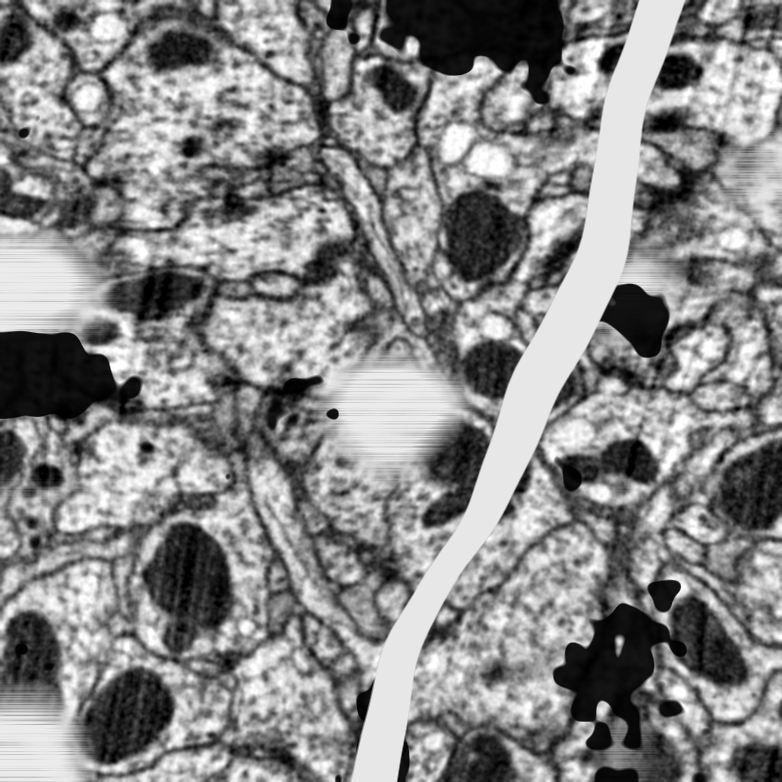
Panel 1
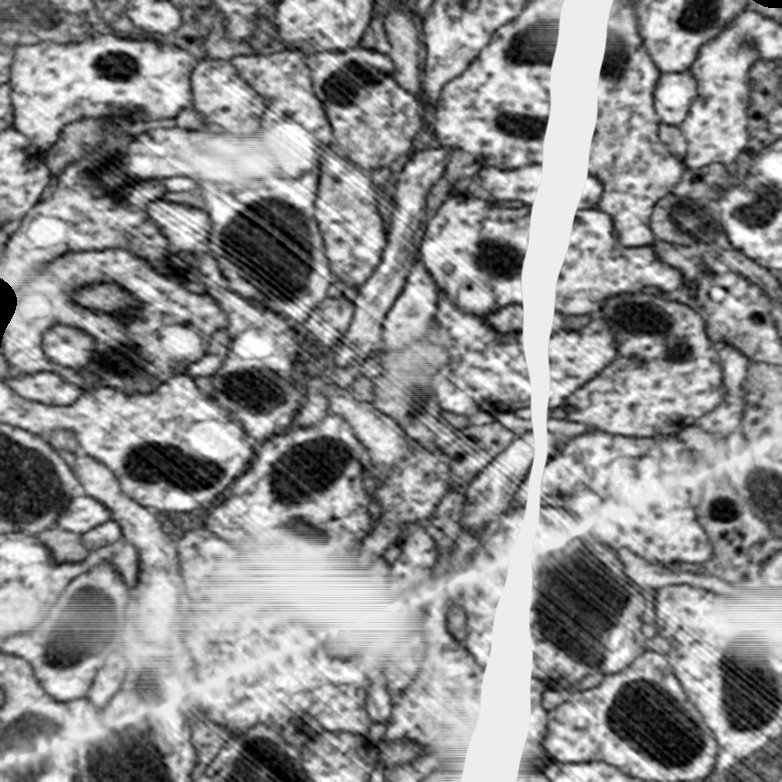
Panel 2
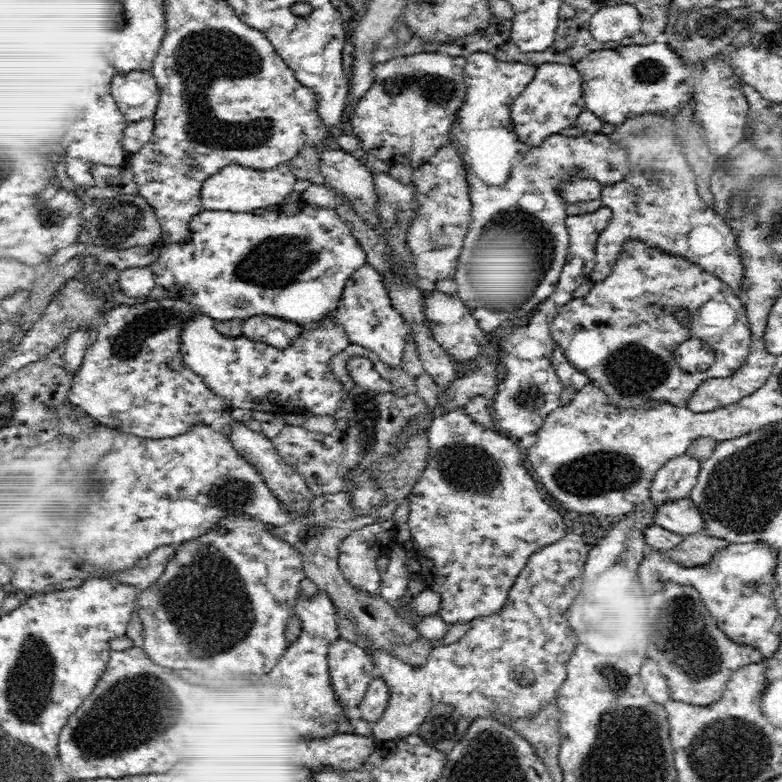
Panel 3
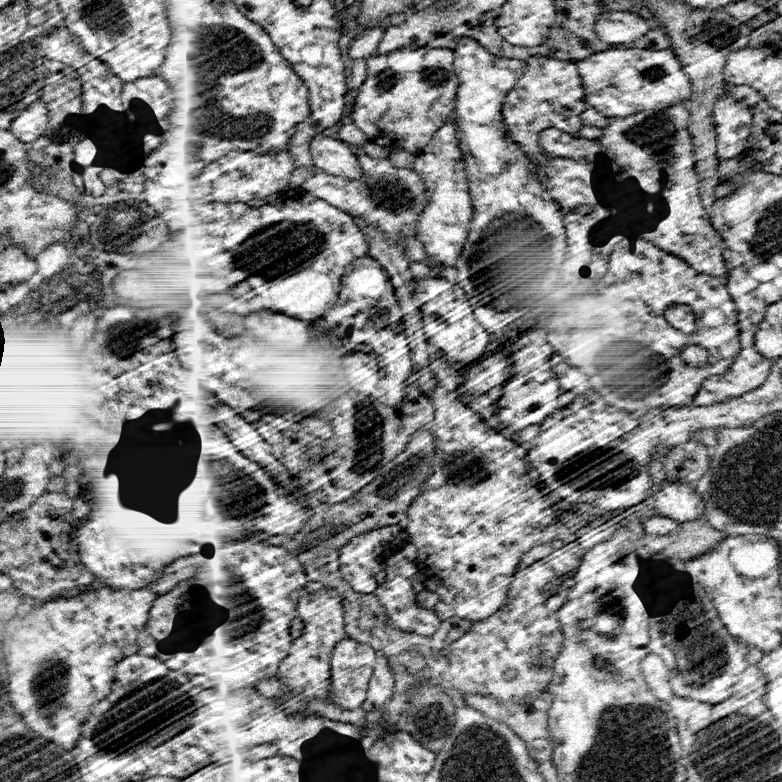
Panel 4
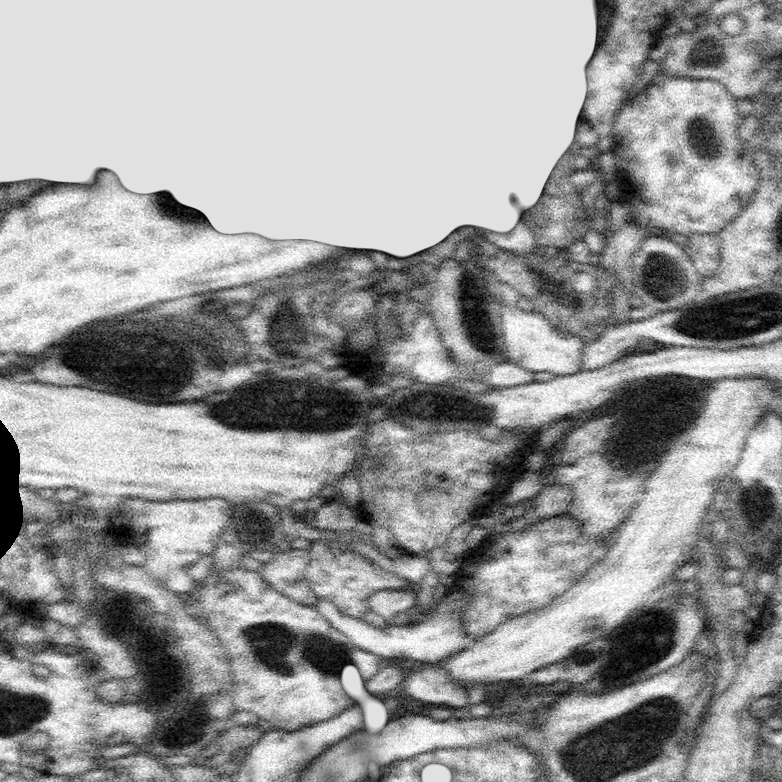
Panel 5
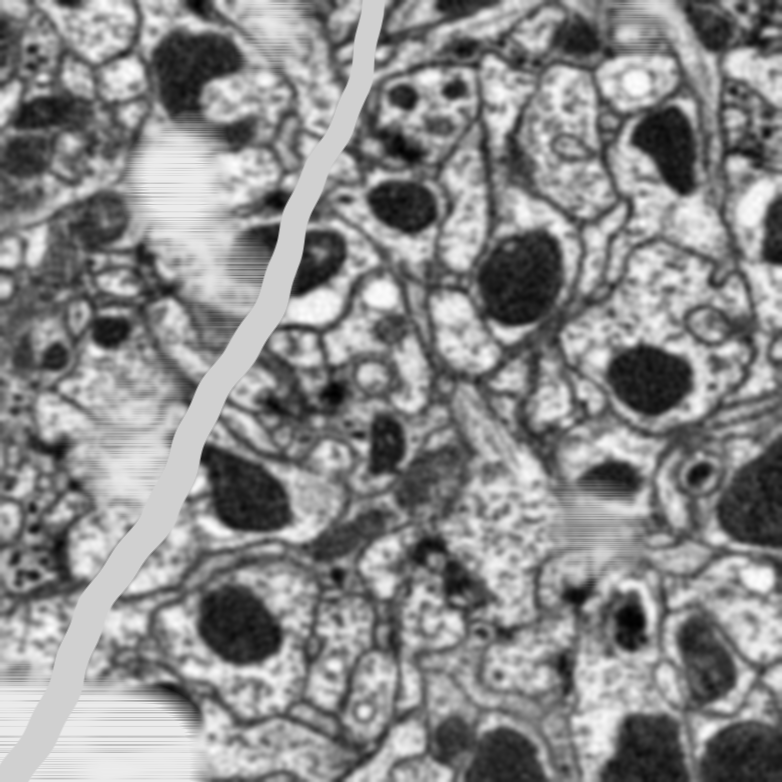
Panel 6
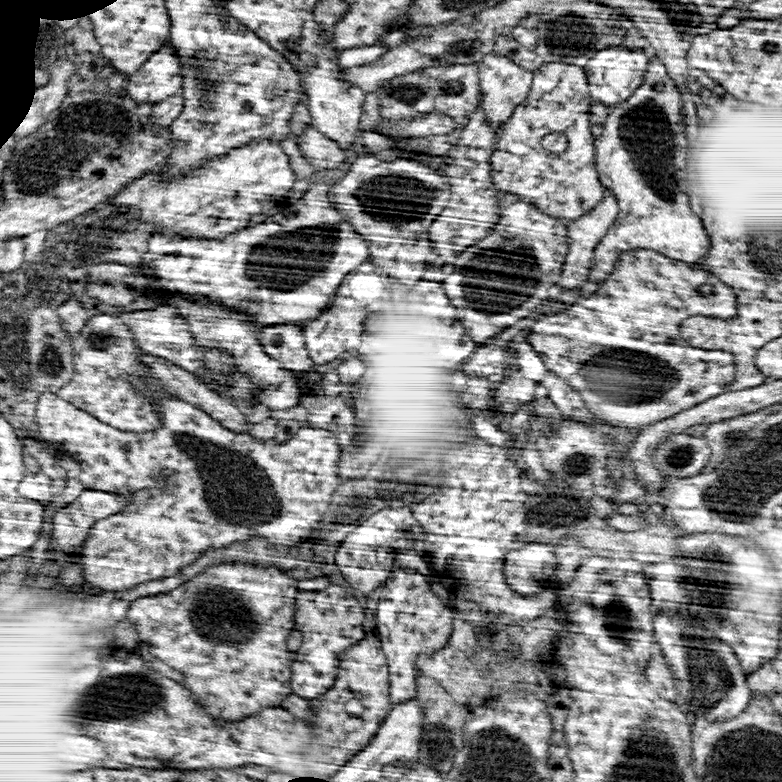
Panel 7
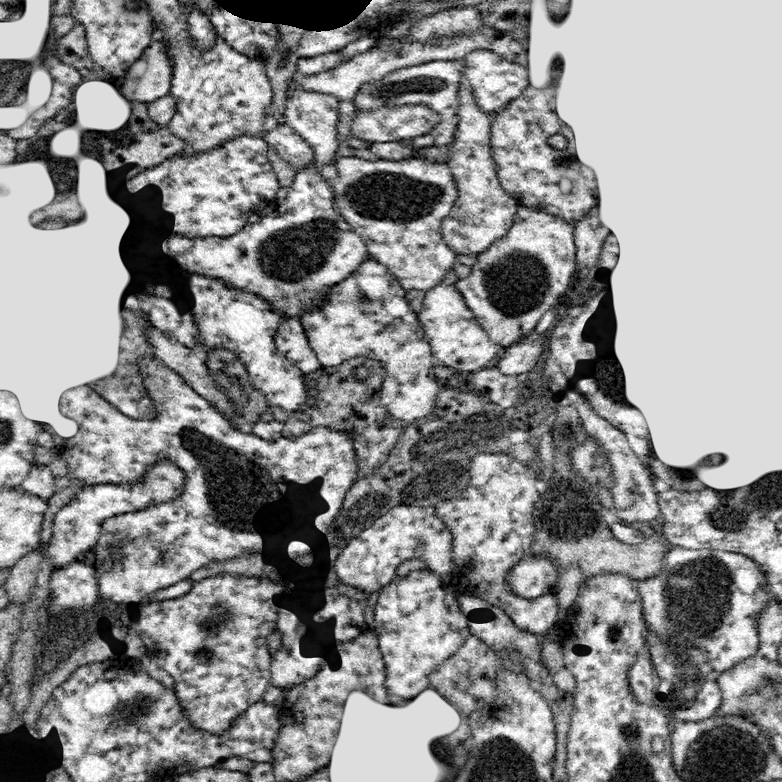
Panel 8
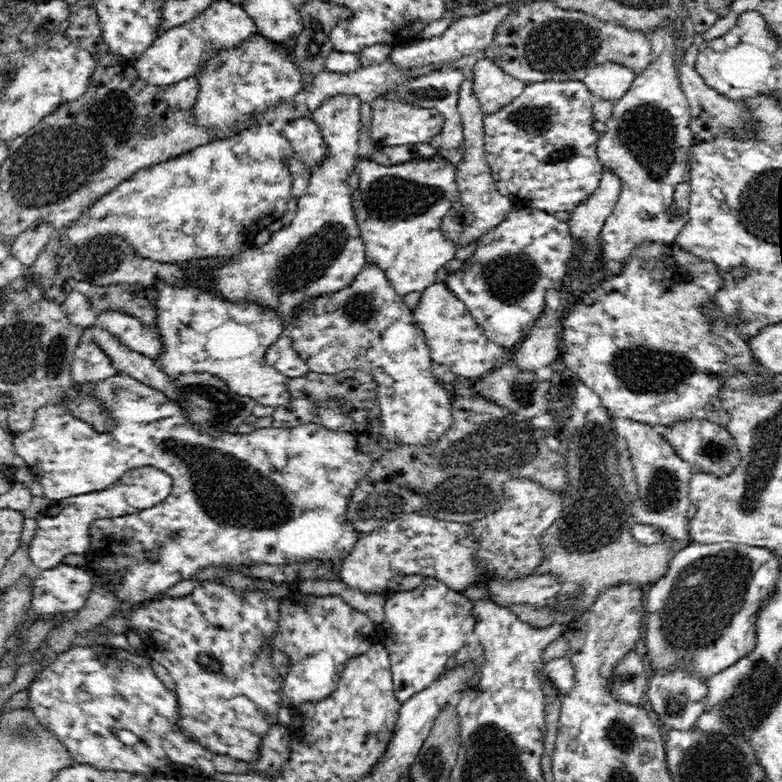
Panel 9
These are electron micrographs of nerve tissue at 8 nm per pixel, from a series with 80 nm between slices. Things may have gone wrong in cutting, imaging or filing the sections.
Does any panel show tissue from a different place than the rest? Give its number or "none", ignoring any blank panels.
5

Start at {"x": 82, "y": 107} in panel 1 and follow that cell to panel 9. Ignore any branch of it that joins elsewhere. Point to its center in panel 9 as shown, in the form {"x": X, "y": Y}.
{"x": 177, "y": 54}

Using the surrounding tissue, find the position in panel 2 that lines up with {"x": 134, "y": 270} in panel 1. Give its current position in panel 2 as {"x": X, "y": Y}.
{"x": 647, "y": 290}

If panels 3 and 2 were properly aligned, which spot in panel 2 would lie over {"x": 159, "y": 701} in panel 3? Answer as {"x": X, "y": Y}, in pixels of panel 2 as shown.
{"x": 626, "y": 706}

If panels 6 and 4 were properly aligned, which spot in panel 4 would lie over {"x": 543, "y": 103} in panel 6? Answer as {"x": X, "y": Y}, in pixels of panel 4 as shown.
{"x": 526, "y": 93}

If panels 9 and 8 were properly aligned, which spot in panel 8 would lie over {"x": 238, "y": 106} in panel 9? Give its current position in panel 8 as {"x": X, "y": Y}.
{"x": 216, "y": 115}

